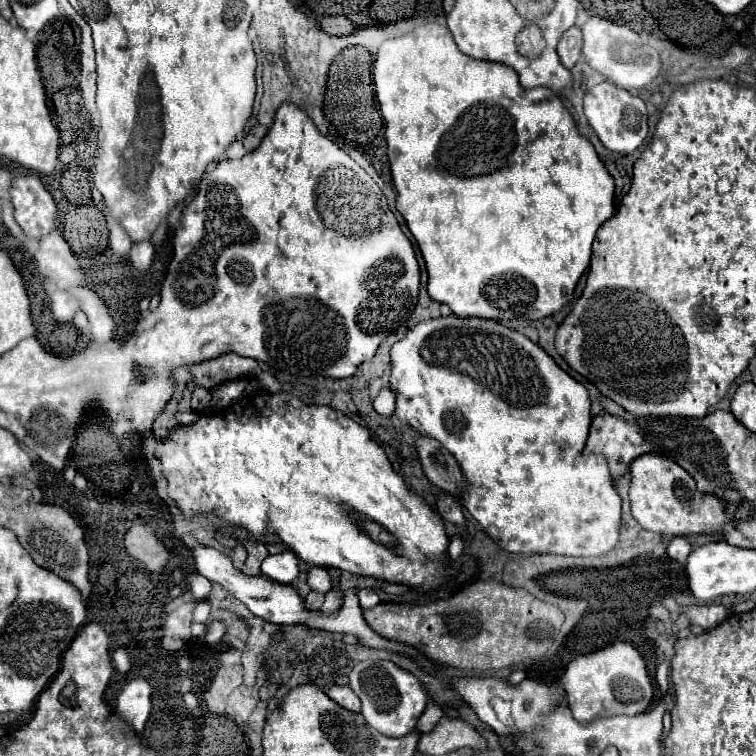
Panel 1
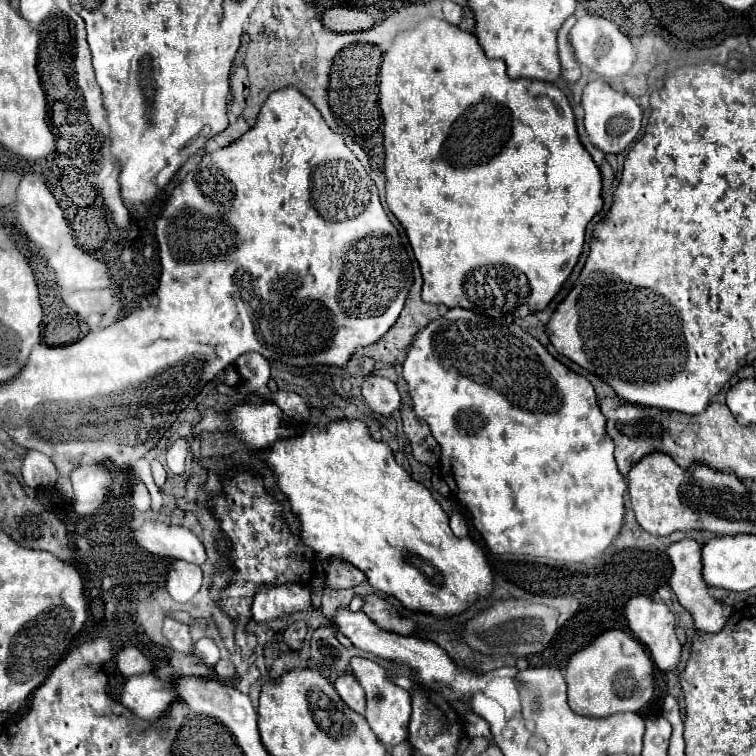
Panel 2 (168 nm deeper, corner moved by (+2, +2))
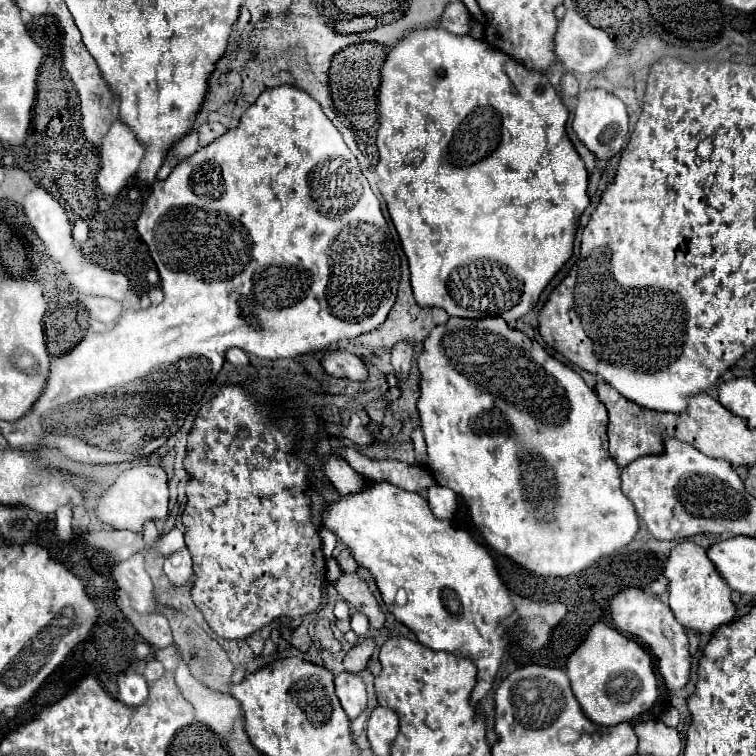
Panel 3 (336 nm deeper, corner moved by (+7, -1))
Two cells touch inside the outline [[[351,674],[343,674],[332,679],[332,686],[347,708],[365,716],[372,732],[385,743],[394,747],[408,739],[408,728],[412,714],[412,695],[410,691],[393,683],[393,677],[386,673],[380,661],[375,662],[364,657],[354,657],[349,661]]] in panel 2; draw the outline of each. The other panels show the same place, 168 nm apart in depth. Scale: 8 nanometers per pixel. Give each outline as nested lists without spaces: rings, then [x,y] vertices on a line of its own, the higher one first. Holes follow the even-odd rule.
[[[354,657],[349,661],[351,674],[356,678],[362,690],[365,691],[365,718],[370,724],[372,732],[385,743],[387,747],[394,747],[408,739],[408,728],[412,714],[412,695],[410,691],[393,683],[393,677],[386,673],[386,668],[380,661],[375,662],[364,657]]]
[[[343,674],[332,679],[332,686],[338,692],[338,696],[346,703],[347,708],[355,713],[365,716],[365,691],[362,690],[356,678],[352,674]]]

